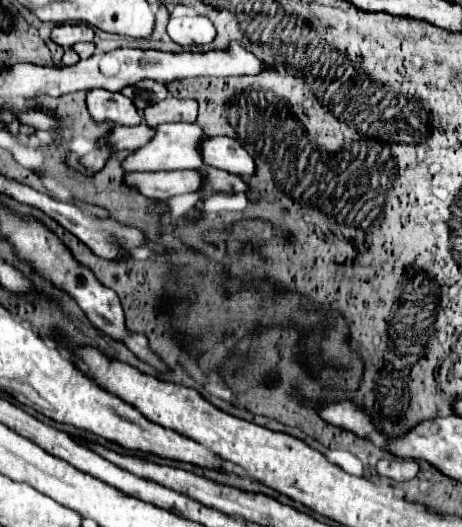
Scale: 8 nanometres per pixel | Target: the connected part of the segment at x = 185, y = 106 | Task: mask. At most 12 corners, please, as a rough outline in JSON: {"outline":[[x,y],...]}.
{"outline":[[166,98],[144,108],[148,126],[194,122],[196,100]]}

